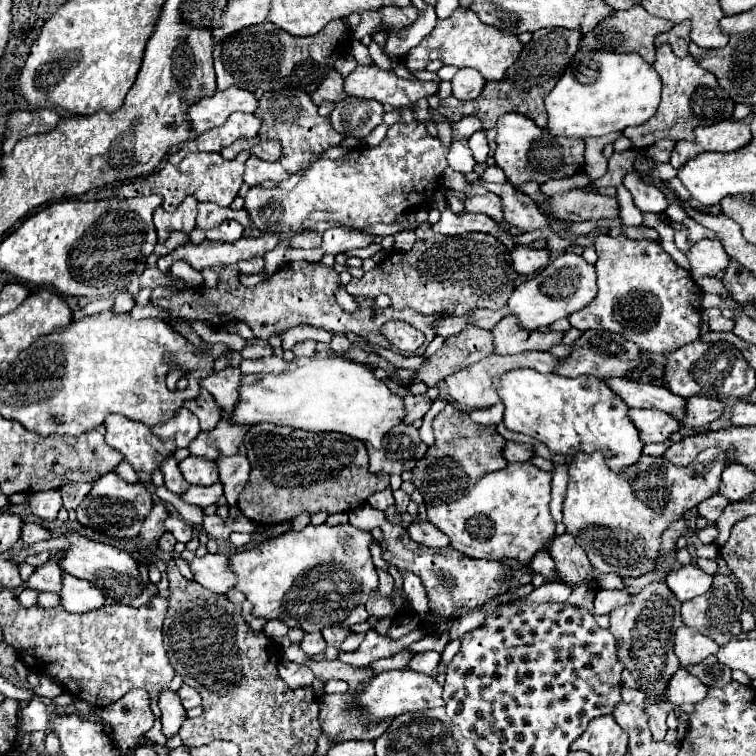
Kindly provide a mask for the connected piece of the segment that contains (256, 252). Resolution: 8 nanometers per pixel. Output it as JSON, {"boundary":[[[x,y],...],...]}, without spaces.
{"boundary":[[[260,236],[260,238],[240,238],[238,242],[226,244],[226,242],[210,242],[204,240],[200,244],[180,244],[166,256],[158,260],[158,270],[160,272],[170,272],[170,266],[176,260],[184,260],[190,264],[194,270],[202,272],[204,268],[214,268],[220,270],[224,266],[230,266],[234,262],[252,258],[252,256],[264,256],[268,250],[272,250],[278,244],[276,236]]]}

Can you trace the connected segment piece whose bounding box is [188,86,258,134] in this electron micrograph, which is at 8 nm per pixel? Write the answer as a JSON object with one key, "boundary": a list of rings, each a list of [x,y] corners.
{"boundary":[[[236,86],[228,90],[216,90],[214,96],[202,96],[188,108],[188,122],[192,132],[202,134],[210,128],[222,126],[232,112],[254,112],[258,100],[252,92]]]}

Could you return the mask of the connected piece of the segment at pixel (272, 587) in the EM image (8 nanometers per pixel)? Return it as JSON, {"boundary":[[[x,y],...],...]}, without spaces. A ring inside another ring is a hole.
{"boundary":[[[308,524],[304,530],[300,532],[286,532],[278,538],[272,538],[268,542],[262,542],[258,546],[254,546],[252,550],[244,550],[244,552],[234,552],[230,556],[230,568],[232,572],[236,574],[238,582],[234,584],[234,588],[242,590],[246,594],[246,600],[252,604],[252,616],[256,618],[266,618],[266,620],[272,620],[272,618],[280,618],[288,628],[300,628],[304,632],[320,632],[328,626],[354,626],[354,624],[360,624],[360,622],[366,622],[368,620],[368,612],[366,612],[366,602],[372,594],[372,590],[376,590],[378,586],[378,574],[376,574],[376,568],[372,564],[372,556],[370,556],[370,546],[372,542],[372,536],[370,532],[364,532],[364,530],[356,530],[354,526],[350,524],[338,524],[338,526],[328,526],[328,524],[320,524],[320,526],[312,526]]]}

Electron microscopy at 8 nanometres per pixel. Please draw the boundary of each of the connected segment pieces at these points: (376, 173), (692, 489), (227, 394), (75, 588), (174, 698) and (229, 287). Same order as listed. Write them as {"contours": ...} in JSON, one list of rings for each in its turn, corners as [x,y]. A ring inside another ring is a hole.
{"contours":[[[[410,122],[410,124],[392,124],[388,128],[388,134],[382,144],[378,146],[360,146],[350,150],[346,156],[338,160],[316,160],[302,180],[296,184],[294,190],[286,192],[282,188],[260,188],[252,186],[246,194],[246,208],[250,214],[250,220],[256,224],[262,232],[286,232],[286,230],[302,230],[302,228],[314,228],[324,232],[328,226],[352,226],[352,228],[364,228],[376,222],[392,224],[396,216],[404,210],[412,210],[412,206],[420,206],[430,200],[432,190],[438,186],[442,170],[448,166],[446,162],[448,146],[444,146],[438,138],[432,138],[424,124]]],[[[712,446],[700,452],[688,466],[674,466],[664,456],[642,454],[636,464],[614,472],[606,466],[600,452],[574,454],[570,460],[568,494],[562,506],[566,532],[574,536],[576,544],[588,554],[590,564],[600,572],[614,572],[622,578],[652,572],[658,562],[660,534],[686,510],[718,492],[724,462],[724,450]],[[598,526],[612,530],[598,530]]],[[[238,368],[216,370],[208,378],[202,378],[200,386],[206,388],[216,398],[220,408],[232,410],[232,406],[236,404],[236,390],[240,386],[240,370]]],[[[66,574],[62,578],[60,606],[68,612],[84,614],[84,612],[90,612],[90,610],[104,606],[104,596],[90,582],[84,582],[80,578],[72,578]]],[[[160,690],[158,706],[160,706],[160,712],[162,712],[162,716],[160,716],[162,734],[166,738],[170,738],[180,730],[180,724],[186,718],[186,710],[180,704],[178,692],[172,692],[172,690]]],[[[304,260],[302,262],[288,262],[288,264],[252,288],[244,286],[238,278],[240,272],[230,270],[230,268],[220,270],[216,288],[200,286],[200,288],[188,288],[184,292],[176,292],[174,288],[158,286],[152,290],[150,304],[166,310],[170,314],[170,326],[174,330],[178,330],[178,334],[184,334],[184,338],[194,346],[204,346],[204,340],[192,330],[194,320],[204,320],[210,326],[218,326],[218,328],[226,326],[228,322],[242,320],[242,322],[248,322],[248,326],[252,328],[256,338],[270,338],[272,334],[276,334],[280,330],[288,330],[296,324],[312,324],[312,326],[324,328],[332,334],[346,334],[346,332],[360,334],[378,346],[390,348],[392,352],[402,352],[402,350],[392,346],[386,340],[386,336],[380,332],[380,328],[388,320],[402,320],[402,322],[414,326],[416,330],[420,330],[426,338],[424,344],[420,346],[420,350],[402,352],[404,356],[414,356],[414,354],[422,356],[426,346],[434,340],[436,334],[432,330],[432,322],[438,316],[422,316],[422,314],[416,314],[416,310],[392,310],[392,308],[384,308],[384,310],[374,312],[370,298],[356,298],[360,304],[360,310],[354,314],[348,314],[336,304],[336,298],[334,298],[334,290],[340,286],[340,276],[334,268],[326,268],[322,264],[304,262]]]]}

